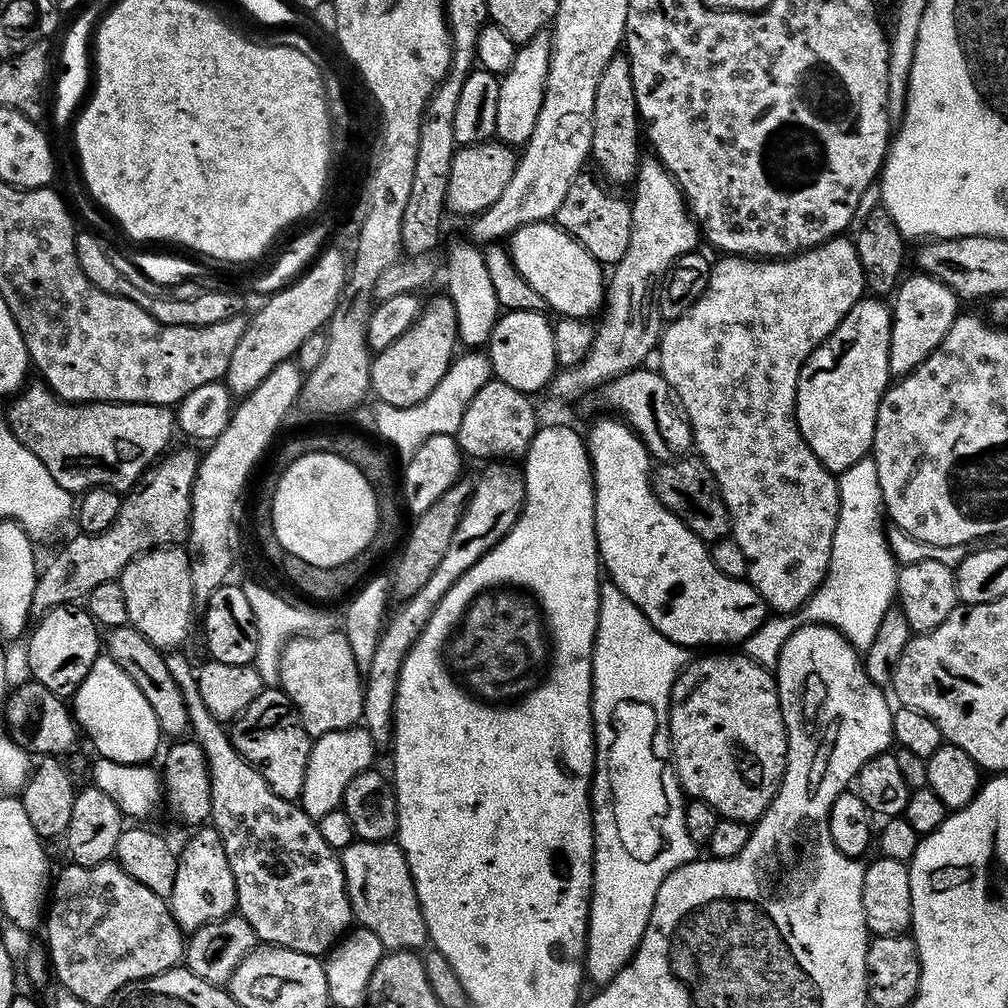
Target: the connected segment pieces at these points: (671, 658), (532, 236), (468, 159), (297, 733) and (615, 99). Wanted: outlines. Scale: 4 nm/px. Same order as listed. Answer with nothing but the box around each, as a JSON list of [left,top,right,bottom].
[[582,582,698,986],[510,222,606,320],[446,138,518,218],[230,687,312,801],[590,55,642,185]]

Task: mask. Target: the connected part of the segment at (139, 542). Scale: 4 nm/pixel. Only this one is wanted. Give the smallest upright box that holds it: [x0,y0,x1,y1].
[30,448,197,617]

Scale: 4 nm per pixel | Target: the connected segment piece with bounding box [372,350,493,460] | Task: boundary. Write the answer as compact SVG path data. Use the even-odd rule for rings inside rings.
M466 350L462 356L457 355L442 381L420 403L410 407L396 407L390 403L375 401L372 418L377 432L390 442L401 455L401 459L412 457L418 446L430 437L457 435L467 403L474 397L480 386L492 377L492 364L487 353L482 350Z

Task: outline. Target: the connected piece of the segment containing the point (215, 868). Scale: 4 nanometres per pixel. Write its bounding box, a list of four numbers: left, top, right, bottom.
[170,826,237,934]

